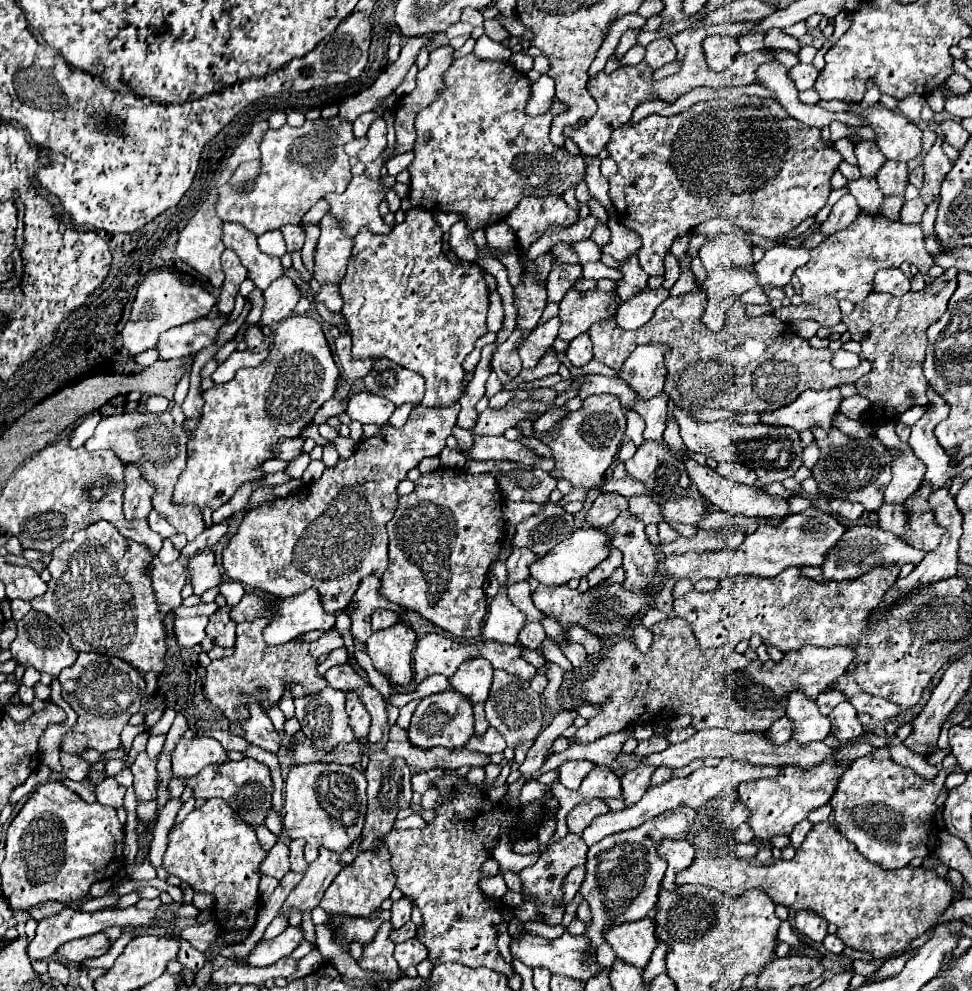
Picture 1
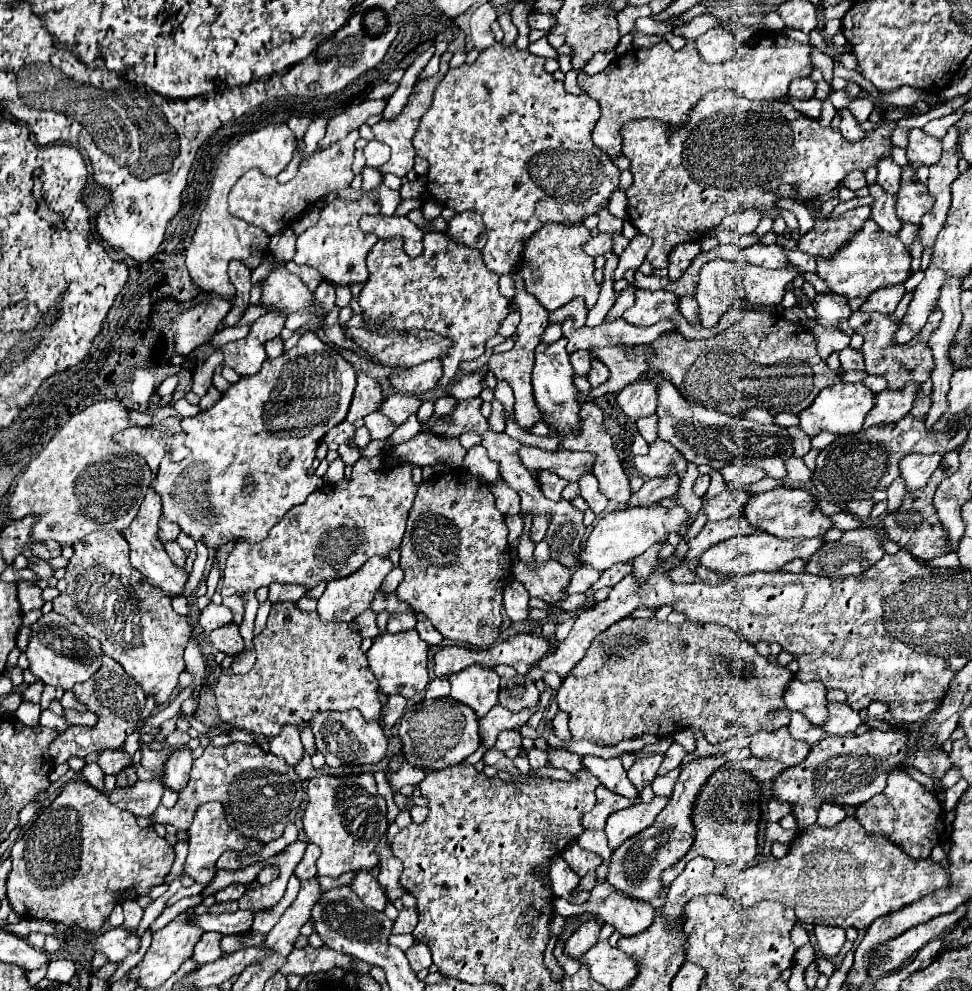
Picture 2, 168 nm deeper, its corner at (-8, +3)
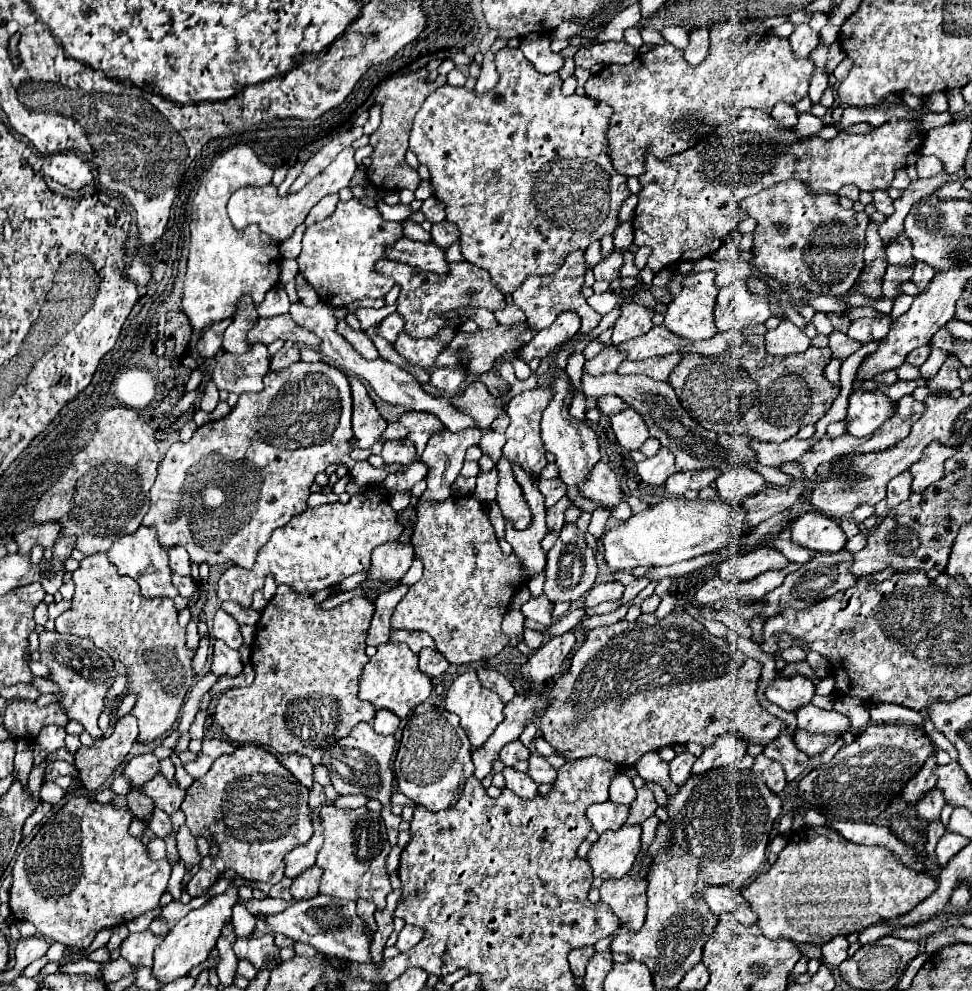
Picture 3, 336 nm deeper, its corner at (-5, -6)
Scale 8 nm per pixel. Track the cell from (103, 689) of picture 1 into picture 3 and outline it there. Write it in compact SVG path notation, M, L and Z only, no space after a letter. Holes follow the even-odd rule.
M127 713L117 721L113 735L95 741L91 747L81 745L75 751L75 765L85 787L99 789L111 777L113 769L125 761L125 755L129 753L135 739L137 719Z

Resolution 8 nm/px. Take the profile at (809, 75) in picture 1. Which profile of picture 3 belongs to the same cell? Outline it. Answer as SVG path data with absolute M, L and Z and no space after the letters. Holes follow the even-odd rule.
M777 103L771 111L771 115L779 121L779 127L791 127L797 123L799 119L799 113L793 105L787 105L787 103Z

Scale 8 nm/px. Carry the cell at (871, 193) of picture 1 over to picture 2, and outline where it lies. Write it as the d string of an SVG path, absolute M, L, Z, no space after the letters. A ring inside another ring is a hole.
M878 184L868 186L870 188L870 196L874 198L874 206L872 206L872 220L880 226L880 230L888 232L888 234L898 234L902 228L902 222L896 216L896 198L888 192L884 192Z

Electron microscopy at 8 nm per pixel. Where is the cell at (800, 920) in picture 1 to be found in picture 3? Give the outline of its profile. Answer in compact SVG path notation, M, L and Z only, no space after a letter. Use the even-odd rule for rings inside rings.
M837 937L837 939L831 939L829 943L821 945L823 963L829 967L839 967L847 959L847 947L849 947L849 943L845 937Z

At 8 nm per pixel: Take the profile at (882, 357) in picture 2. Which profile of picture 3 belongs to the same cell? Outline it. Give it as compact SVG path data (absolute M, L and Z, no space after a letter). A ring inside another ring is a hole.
M917 347L917 349L913 349L913 351L909 353L907 363L911 363L911 365L919 367L927 357L929 357L929 349L927 349L927 347Z

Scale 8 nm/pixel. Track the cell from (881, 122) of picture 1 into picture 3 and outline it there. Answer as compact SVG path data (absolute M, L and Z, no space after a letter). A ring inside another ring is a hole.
M919 155L917 163L915 163L915 169L917 169L917 175L921 179L929 179L929 177L941 173L943 163L937 157L933 157L933 155Z

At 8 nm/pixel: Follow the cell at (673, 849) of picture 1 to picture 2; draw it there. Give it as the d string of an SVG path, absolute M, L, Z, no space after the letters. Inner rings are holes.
M694 858L686 864L684 872L672 882L662 908L668 922L674 922L682 914L686 902L690 902L694 896L726 894L726 884L714 876L714 868L714 862L708 858Z

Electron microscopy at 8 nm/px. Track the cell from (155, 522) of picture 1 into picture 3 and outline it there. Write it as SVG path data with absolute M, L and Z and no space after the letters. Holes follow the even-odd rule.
M165 547L167 555L169 555L169 567L173 569L173 573L179 575L189 575L189 555L183 547Z

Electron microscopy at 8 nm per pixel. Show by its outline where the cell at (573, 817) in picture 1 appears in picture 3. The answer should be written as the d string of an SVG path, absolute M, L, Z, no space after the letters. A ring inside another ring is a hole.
M611 801L595 803L587 809L587 819L593 825L593 831L599 835L605 833L607 829L617 829L621 827L629 817L629 807L627 805L615 805Z

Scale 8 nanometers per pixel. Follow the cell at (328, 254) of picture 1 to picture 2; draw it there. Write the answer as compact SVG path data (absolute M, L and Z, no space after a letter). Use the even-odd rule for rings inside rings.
M366 166L362 172L362 198L357 202L348 202L346 200L334 200L332 208L326 206L322 208L322 218L302 232L296 240L296 254L294 262L296 264L306 264L316 268L324 280L330 284L340 284L340 286L350 286L354 282L366 282L368 280L368 268L366 268L366 256L376 244L374 234L366 234L359 228L359 220L362 214L380 214L380 206L376 202L374 190L380 186L382 174L378 168Z

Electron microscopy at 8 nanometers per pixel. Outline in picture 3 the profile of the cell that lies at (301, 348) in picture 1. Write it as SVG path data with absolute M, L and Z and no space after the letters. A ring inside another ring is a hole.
M297 361L297 363L293 363L287 369L269 371L263 381L265 381L265 389L259 391L259 393L243 393L243 395L239 395L239 401L229 411L229 415L225 415L219 421L209 421L207 425L201 425L187 443L185 441L175 441L169 447L169 451L165 453L165 457L163 457L163 461L159 465L159 475L157 475L153 487L151 487L151 509L145 515L143 525L157 527L157 537L159 537L159 543L163 547L173 547L173 545L185 547L193 563L207 563L209 567L213 567L213 565L231 561L231 563L241 565L245 569L253 567L259 549L269 541L273 529L283 527L291 517L295 517L295 515L299 515L299 513L303 513L307 509L307 499L311 495L309 487L313 485L315 475L325 471L327 465L331 465L331 463L345 463L349 473L351 473L351 477L353 477L353 481L359 483L359 485L373 483L375 479L385 479L389 473L395 473L397 467L399 467L397 463L391 463L391 465L385 465L385 467L371 467L367 461L353 461L349 457L347 441L353 437L353 431L351 431L351 385L349 385L347 375L343 371L339 371L337 367L331 367L331 365L323 363L323 361L319 361L319 363Z

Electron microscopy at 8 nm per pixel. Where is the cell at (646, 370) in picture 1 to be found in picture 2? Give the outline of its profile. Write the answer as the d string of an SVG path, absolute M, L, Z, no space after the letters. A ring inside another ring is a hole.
M642 378L634 384L628 384L616 396L616 402L630 420L638 420L644 416L652 416L656 412L656 402L658 402L656 394L658 388L648 378Z

